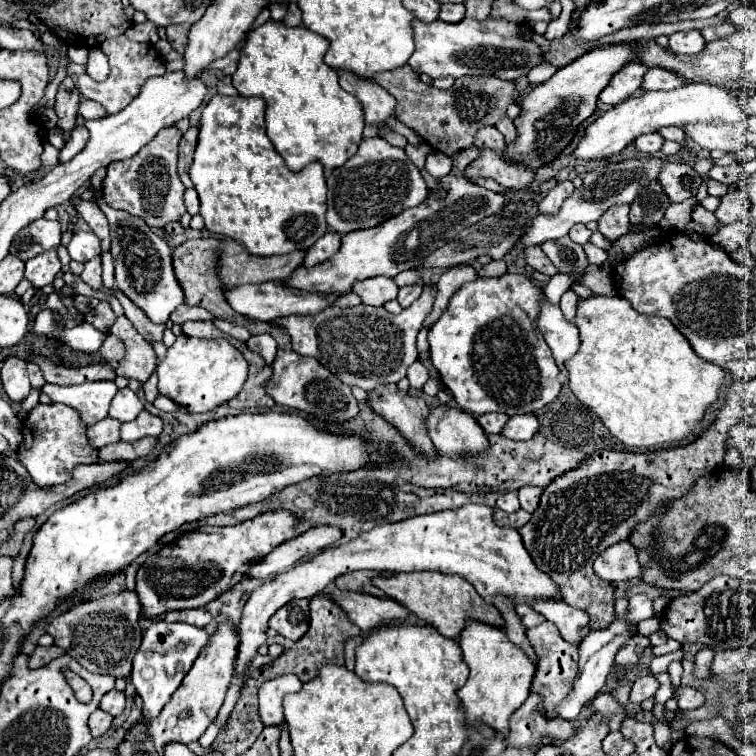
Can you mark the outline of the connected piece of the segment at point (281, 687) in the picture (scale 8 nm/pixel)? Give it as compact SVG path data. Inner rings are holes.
M283 674L259 688L259 712L265 726L277 726L283 722L283 696L287 692L299 692L301 686L303 682L295 674Z

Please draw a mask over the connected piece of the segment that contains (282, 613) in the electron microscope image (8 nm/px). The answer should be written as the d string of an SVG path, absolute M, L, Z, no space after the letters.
M291 600L271 616L269 626L287 640L299 640L309 628L309 600Z

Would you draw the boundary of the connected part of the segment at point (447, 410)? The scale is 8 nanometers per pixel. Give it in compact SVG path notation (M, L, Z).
M451 406L431 408L425 426L429 438L441 454L459 456L487 448L487 436L483 428L465 410Z

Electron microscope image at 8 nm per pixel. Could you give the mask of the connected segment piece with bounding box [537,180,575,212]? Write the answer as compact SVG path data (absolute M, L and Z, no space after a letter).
M563 180L563 182L557 182L555 188L549 190L549 194L537 204L539 206L539 212L555 212L555 208L559 208L559 204L563 204L563 200L567 196L571 196L573 192L573 182L569 180Z

